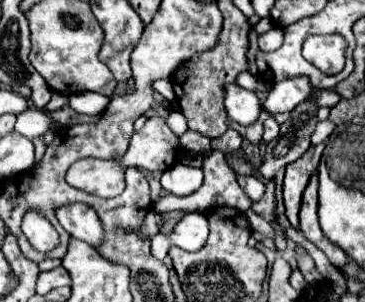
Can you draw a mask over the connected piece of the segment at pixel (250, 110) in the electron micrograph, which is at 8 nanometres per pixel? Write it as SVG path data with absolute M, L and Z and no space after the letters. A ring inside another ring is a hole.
M229 84L225 88L225 108L229 118L243 126L253 124L261 114L261 102L255 96L255 92L245 90L237 84Z

